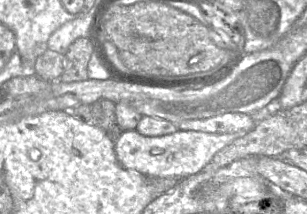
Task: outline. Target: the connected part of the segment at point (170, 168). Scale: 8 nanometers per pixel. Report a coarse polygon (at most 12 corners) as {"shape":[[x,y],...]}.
{"shape":[[123,131],[118,163],[145,177],[200,172],[239,134]]}

